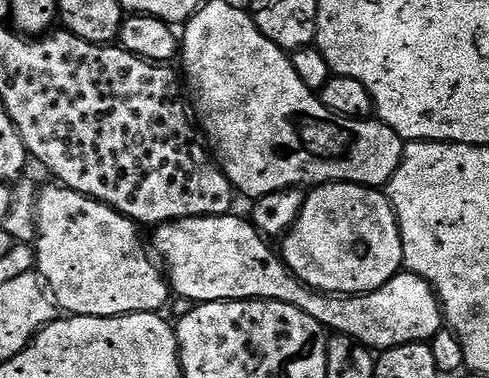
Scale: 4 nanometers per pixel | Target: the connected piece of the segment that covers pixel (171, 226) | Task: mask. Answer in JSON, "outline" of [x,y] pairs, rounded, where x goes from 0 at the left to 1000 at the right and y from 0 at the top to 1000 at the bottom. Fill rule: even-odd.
{"outline":[[[485,563],[360,579],[354,590],[329,593],[317,611],[323,614],[315,622],[311,664],[335,709],[348,767],[362,788],[366,780],[372,791],[391,791],[391,804],[464,802],[470,791],[554,791],[605,807],[605,817],[630,828],[630,839],[638,839],[638,849],[646,849],[669,878],[710,886],[720,902],[773,934],[836,907],[879,907],[896,876],[906,873],[908,836],[896,778],[840,717],[824,714],[785,754],[777,754],[777,765],[742,780],[671,780],[665,770],[642,770],[624,759],[573,683],[571,667],[552,656],[558,651],[524,608],[517,587],[503,582],[501,590]]]}

